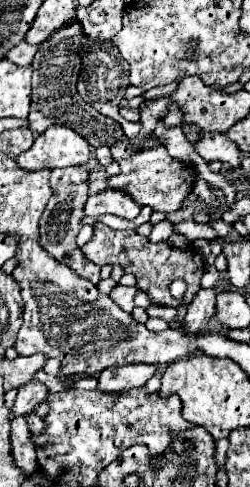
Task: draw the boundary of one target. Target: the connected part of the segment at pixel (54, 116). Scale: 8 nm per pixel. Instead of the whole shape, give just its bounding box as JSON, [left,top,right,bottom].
[30,21,124,149]

